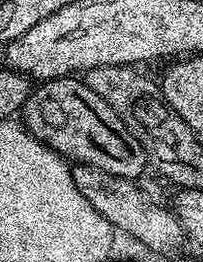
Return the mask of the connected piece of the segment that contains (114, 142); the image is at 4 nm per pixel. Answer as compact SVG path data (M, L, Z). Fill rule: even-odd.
M81 78L47 79L41 85L35 86L22 107L20 119L31 135L35 135L40 142L51 147L67 161L75 164L87 163L104 173L132 180L137 180L138 174L144 169L147 170L148 160L140 141L136 141L128 125L124 125L119 115L103 99L96 97L96 93L92 93L92 89L88 89L88 85Z

